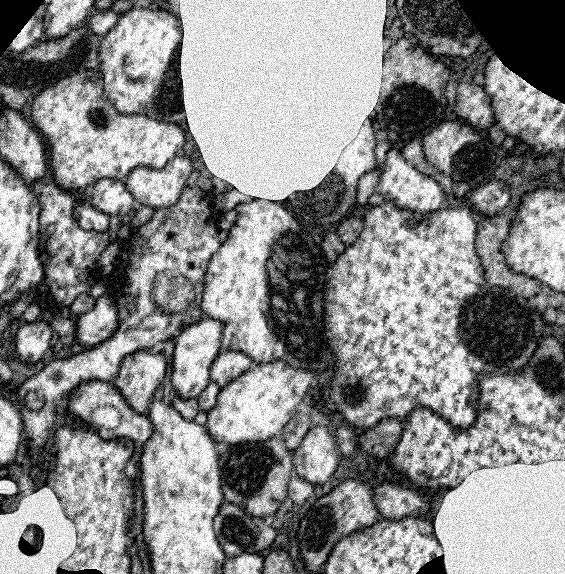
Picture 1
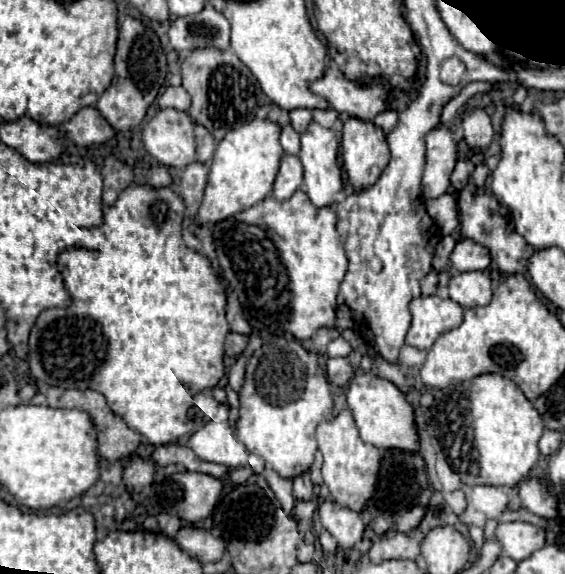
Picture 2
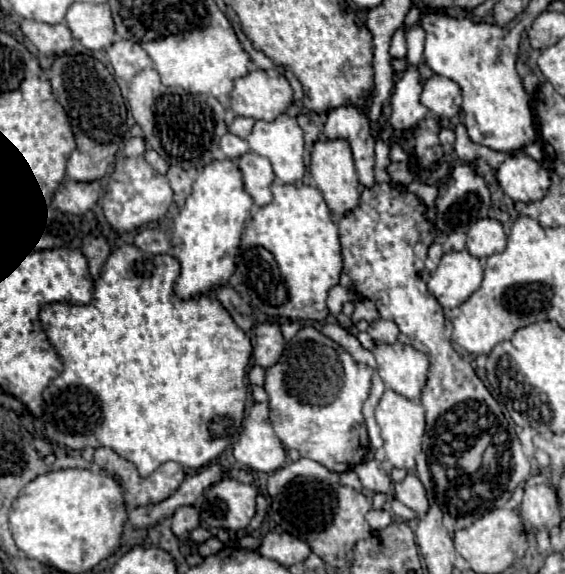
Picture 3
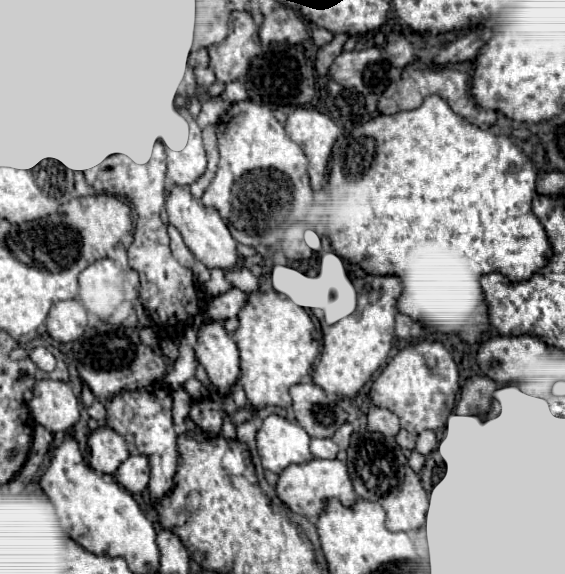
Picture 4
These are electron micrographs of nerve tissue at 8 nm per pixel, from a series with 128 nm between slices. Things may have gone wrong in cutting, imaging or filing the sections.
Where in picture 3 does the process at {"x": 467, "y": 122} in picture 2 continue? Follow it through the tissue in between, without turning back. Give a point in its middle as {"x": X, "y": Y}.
{"x": 442, "y": 97}

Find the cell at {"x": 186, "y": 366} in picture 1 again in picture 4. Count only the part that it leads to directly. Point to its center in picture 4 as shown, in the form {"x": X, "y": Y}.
{"x": 280, "y": 443}

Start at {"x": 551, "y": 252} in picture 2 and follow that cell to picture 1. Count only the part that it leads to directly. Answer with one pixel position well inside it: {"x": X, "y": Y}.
{"x": 18, "y": 143}

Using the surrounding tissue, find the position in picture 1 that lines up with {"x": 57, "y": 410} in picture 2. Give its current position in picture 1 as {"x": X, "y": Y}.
{"x": 543, "y": 281}

